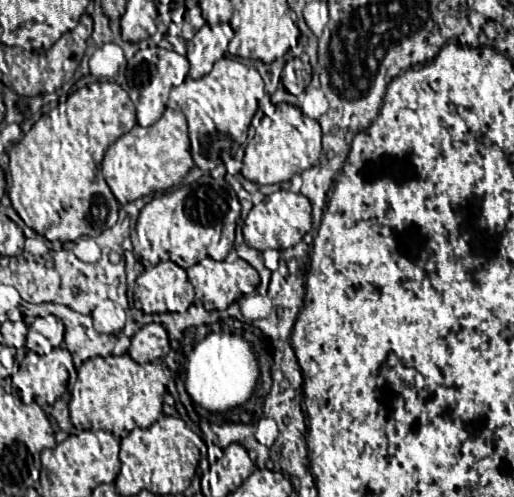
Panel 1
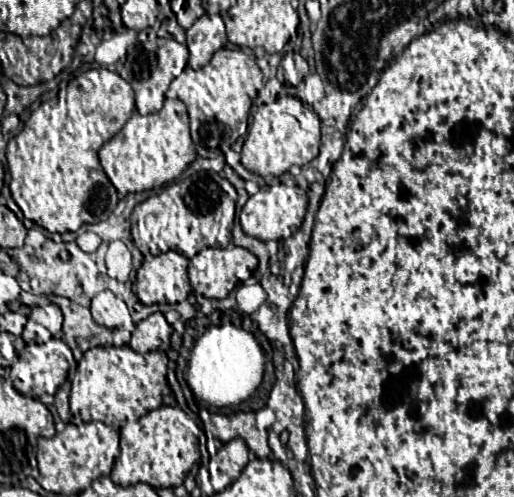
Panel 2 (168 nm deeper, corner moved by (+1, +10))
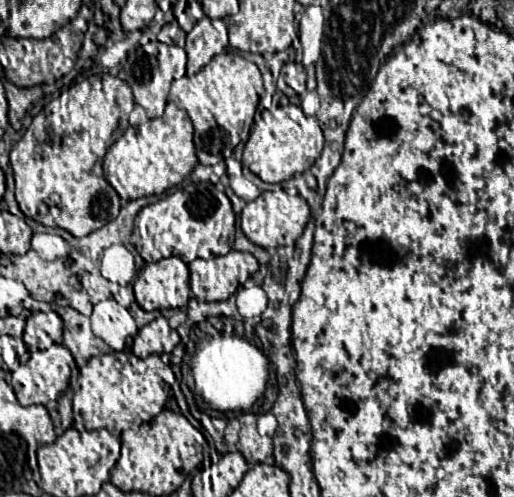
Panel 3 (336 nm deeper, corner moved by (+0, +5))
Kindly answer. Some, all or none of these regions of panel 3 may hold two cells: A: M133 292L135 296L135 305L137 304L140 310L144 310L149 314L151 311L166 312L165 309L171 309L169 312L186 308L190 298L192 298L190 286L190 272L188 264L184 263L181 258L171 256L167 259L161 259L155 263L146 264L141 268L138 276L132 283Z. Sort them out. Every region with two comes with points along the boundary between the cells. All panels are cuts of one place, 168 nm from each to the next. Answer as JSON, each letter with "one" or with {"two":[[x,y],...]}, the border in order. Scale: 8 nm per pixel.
{"A":"one"}

